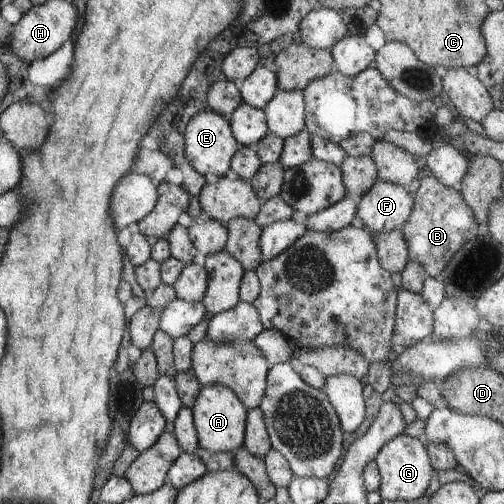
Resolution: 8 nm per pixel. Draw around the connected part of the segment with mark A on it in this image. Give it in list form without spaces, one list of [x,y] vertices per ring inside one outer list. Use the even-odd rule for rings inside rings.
[[[207,385],[202,388],[192,408],[197,429],[199,447],[210,453],[233,453],[243,446],[248,410],[236,394],[223,385]]]

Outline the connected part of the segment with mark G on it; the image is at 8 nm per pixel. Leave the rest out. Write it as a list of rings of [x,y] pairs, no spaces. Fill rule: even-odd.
[[[405,434],[396,436],[384,444],[374,462],[381,477],[381,484],[377,492],[383,500],[388,501],[414,501],[421,498],[436,474],[426,451],[424,440],[414,439]]]

